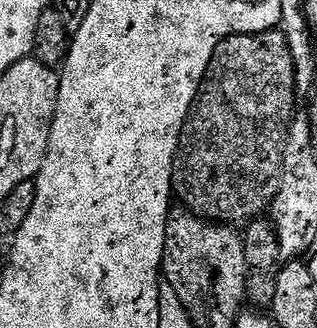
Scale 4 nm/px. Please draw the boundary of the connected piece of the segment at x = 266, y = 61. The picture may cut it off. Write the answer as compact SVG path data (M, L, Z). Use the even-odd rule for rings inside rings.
M279 28L267 29L261 33L236 33L226 38L214 51L210 59L210 67L198 87L198 95L188 112L188 118L184 124L184 130L180 133L180 146L176 148L176 160L172 171L172 192L175 200L181 201L183 208L198 217L217 223L247 223L263 218L271 210L274 199L278 195L278 187L282 179L282 163L284 162L284 148L286 147L286 135L292 118L297 116L296 96L296 72L294 71L294 59L290 55L290 43L286 43L286 35Z

